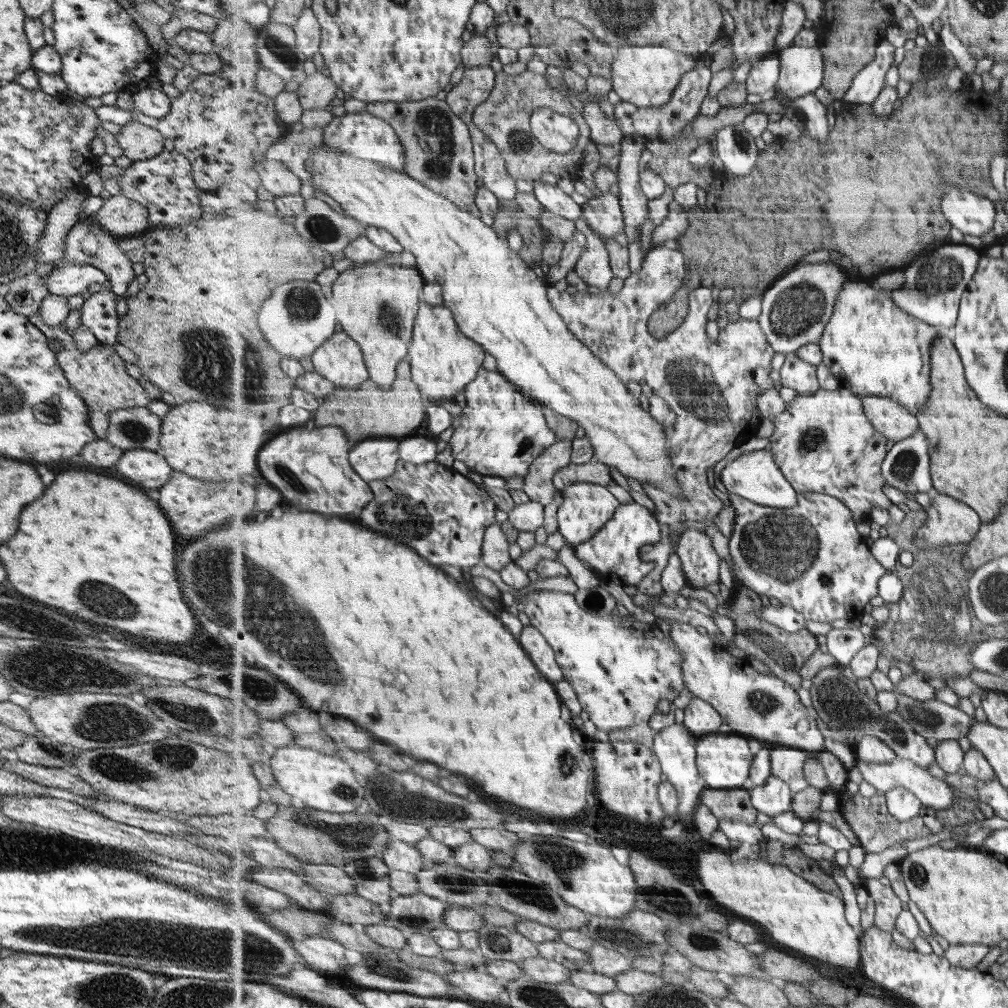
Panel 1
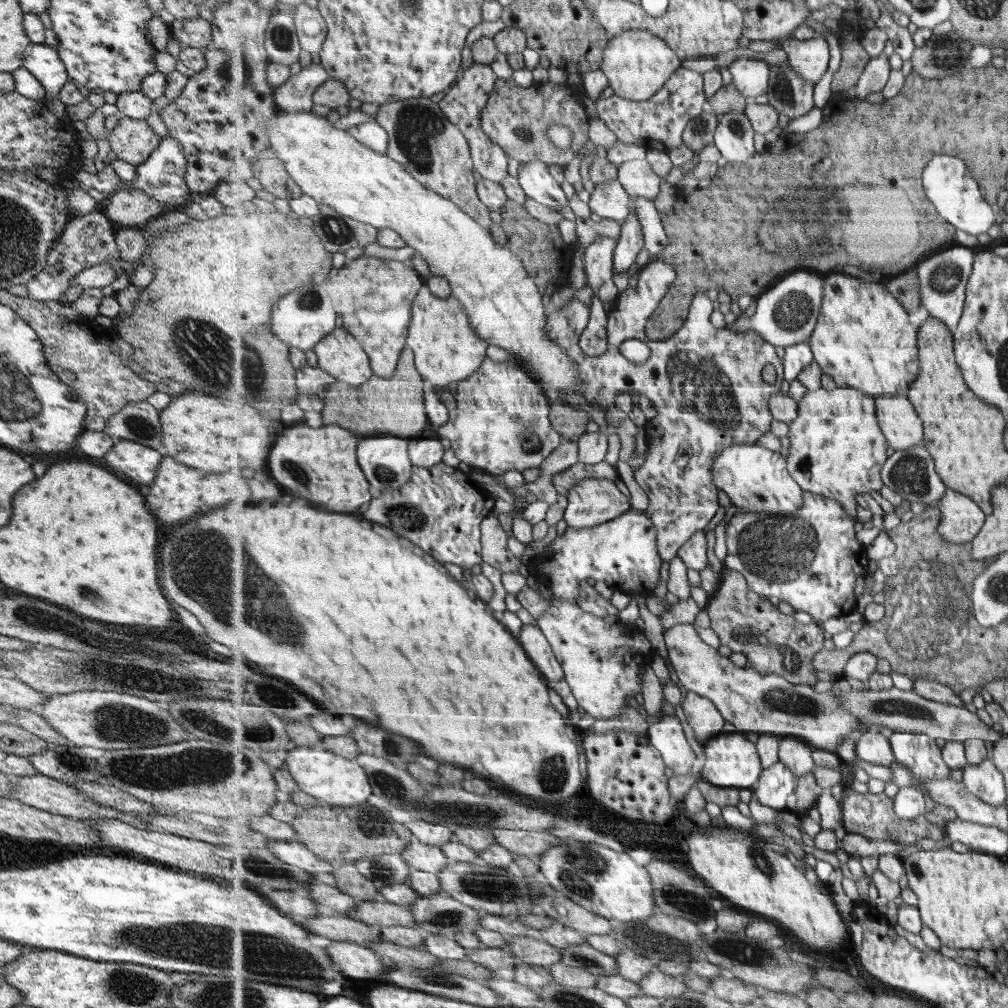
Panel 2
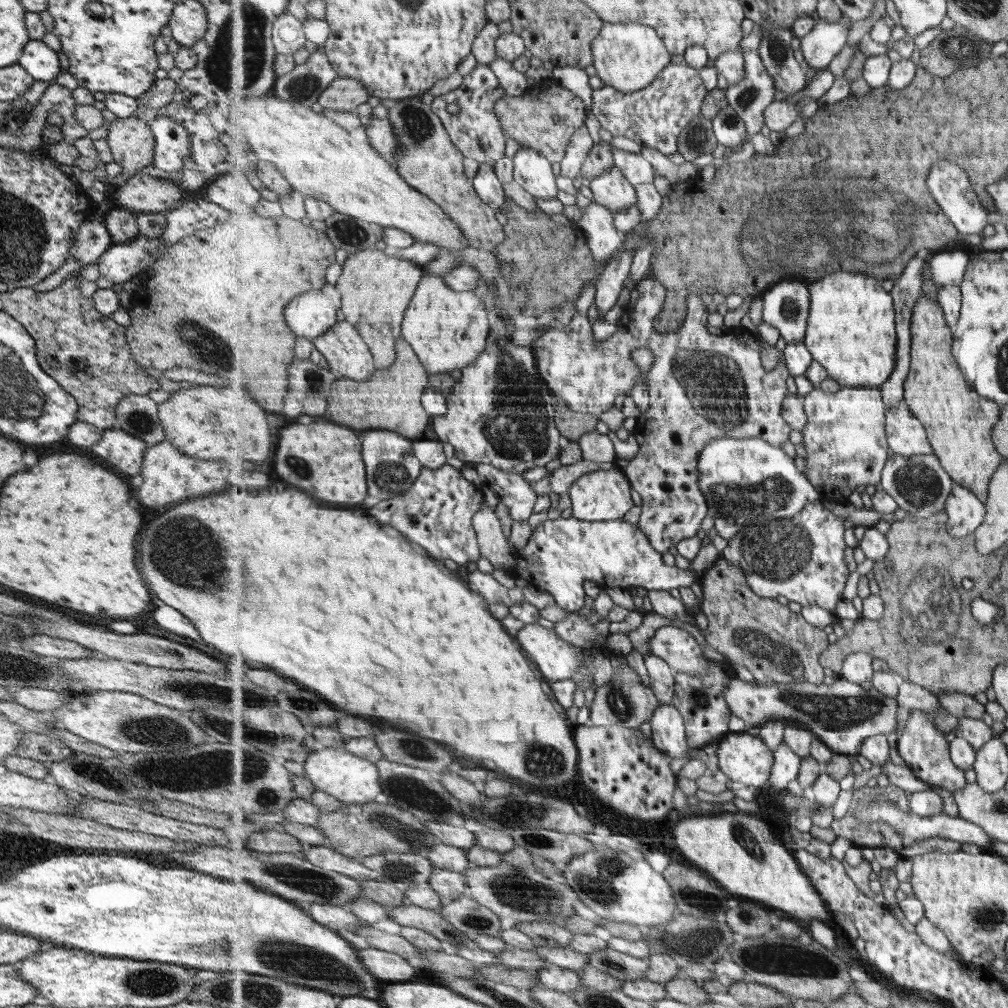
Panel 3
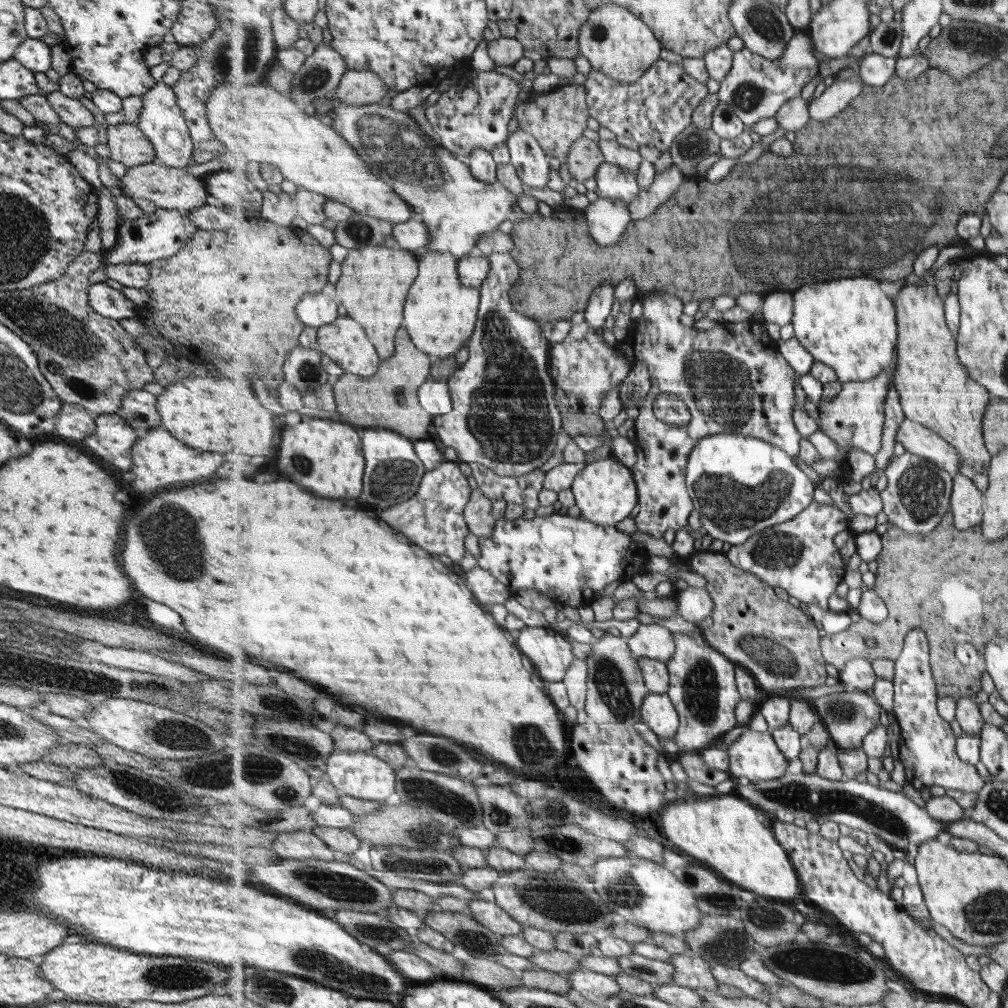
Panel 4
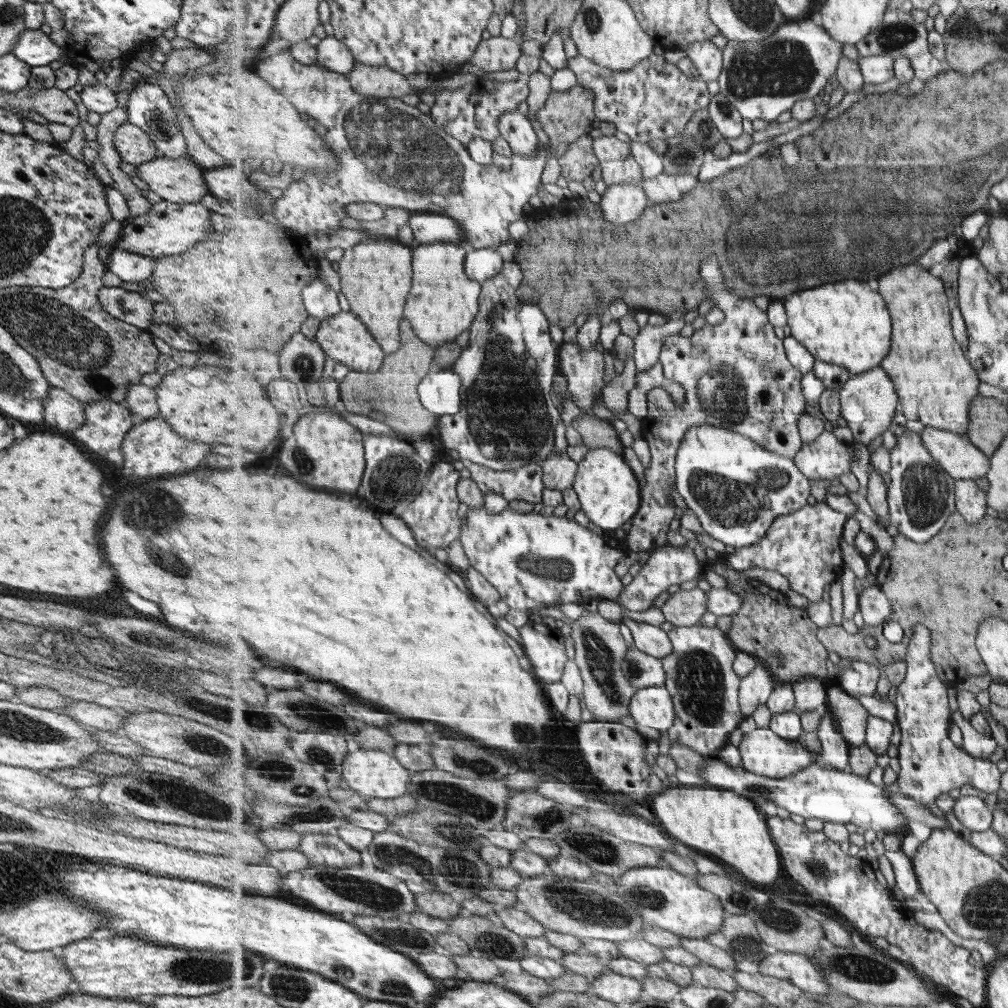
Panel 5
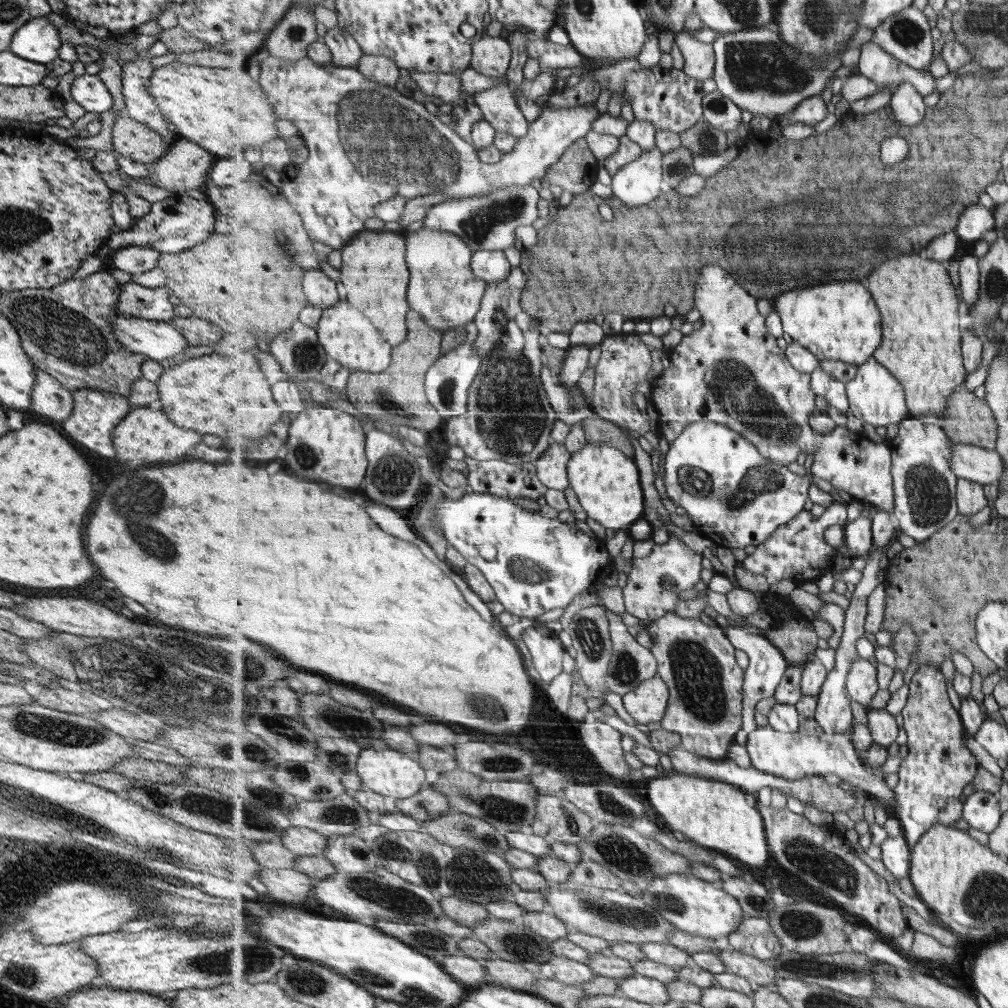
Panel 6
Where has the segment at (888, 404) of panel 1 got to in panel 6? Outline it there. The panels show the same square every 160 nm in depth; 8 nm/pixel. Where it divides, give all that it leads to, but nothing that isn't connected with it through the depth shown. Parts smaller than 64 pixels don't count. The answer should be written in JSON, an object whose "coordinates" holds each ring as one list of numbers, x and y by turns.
{"coordinates":[[953,442,952,468,959,480,999,486,1005,473,1004,459,997,449]]}

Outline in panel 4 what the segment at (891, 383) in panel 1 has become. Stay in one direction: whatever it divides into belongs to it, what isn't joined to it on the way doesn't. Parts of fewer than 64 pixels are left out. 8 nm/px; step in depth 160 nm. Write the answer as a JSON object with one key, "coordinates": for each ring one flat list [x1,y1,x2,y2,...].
{"coordinates":[[867,276,819,281,795,291,795,317,792,318,794,336,809,350,814,361,831,366,842,384,877,378,888,370,895,359,900,333,896,302,883,289,881,280]]}

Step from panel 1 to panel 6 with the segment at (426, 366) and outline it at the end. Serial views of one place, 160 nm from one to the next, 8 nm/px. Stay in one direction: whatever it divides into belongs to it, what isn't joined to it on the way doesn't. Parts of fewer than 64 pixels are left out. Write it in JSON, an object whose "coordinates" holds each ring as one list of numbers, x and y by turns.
{"coordinates":[[421,227,418,231,402,232,407,239,407,262,411,271,409,304,423,314,429,326,441,332,461,332,469,322,474,322,480,312,488,283,480,279,472,269,474,250,460,236]]}

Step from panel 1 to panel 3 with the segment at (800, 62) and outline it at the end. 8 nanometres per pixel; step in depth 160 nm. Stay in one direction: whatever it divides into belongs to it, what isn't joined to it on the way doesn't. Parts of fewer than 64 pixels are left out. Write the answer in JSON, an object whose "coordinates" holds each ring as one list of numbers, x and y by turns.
{"coordinates":[[819,19,813,30,801,39,801,52,808,64,807,68,822,70,849,40,849,28,840,21]]}

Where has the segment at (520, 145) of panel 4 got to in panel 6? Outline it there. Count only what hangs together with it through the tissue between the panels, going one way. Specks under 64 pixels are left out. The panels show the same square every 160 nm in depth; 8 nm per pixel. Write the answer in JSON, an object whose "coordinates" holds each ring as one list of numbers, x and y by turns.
{"coordinates":[[499,83,473,95,484,113,484,118,497,133,507,132,520,140,527,136,530,122,524,112,519,110,511,84]]}

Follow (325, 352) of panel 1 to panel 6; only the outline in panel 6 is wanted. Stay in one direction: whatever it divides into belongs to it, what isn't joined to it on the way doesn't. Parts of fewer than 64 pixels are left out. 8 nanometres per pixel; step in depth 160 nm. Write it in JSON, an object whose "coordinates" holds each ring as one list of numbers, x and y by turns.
{"coordinates":[[340,300,335,308,324,311,318,328,319,343,342,367,354,371,381,373,392,365,393,346,373,325,364,312,351,308,347,300]]}

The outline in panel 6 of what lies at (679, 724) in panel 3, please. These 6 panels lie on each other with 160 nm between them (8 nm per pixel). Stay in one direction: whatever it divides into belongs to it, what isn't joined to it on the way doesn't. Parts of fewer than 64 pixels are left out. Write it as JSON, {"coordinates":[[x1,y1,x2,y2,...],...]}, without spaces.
{"coordinates":[[657,675,624,695,623,705,637,723,645,725,661,723,667,713,670,697,668,683]]}

